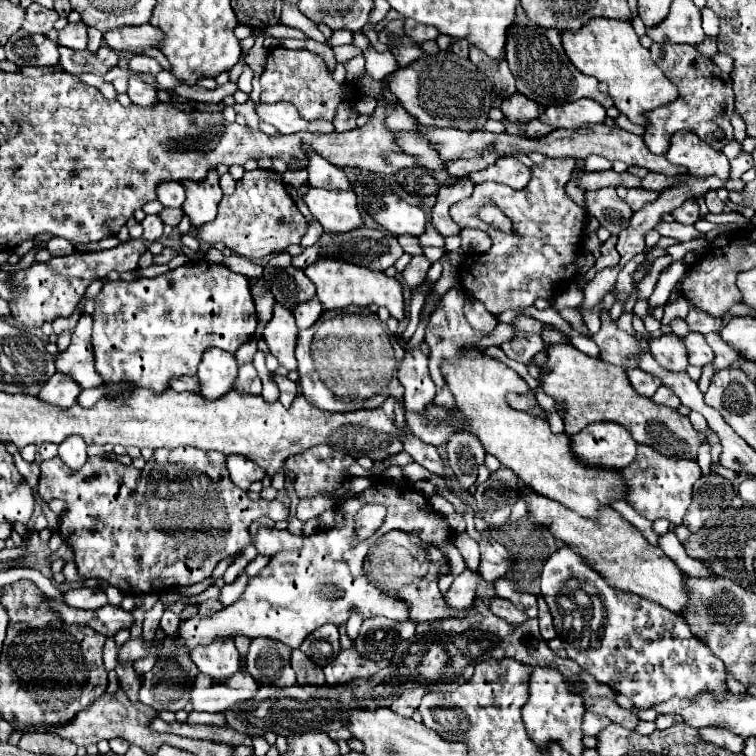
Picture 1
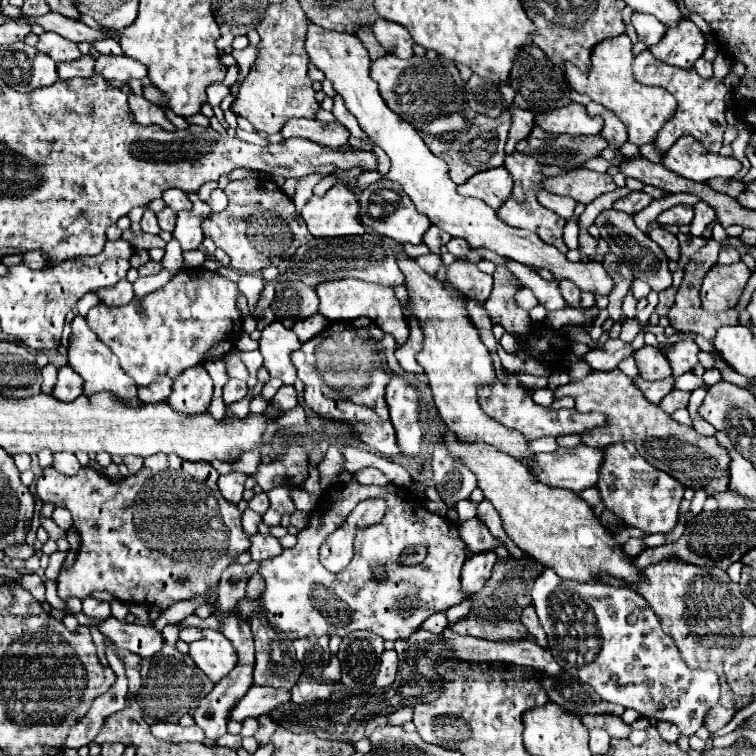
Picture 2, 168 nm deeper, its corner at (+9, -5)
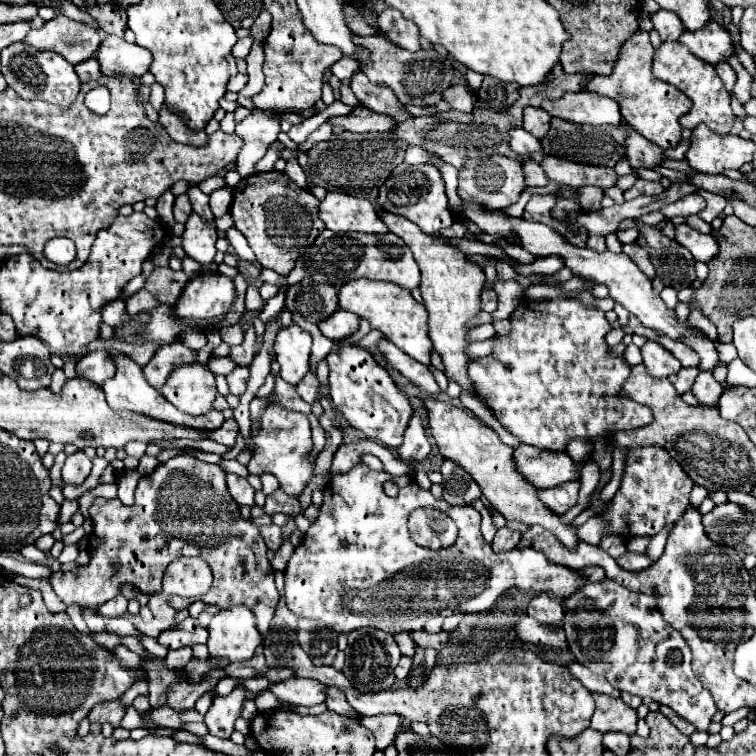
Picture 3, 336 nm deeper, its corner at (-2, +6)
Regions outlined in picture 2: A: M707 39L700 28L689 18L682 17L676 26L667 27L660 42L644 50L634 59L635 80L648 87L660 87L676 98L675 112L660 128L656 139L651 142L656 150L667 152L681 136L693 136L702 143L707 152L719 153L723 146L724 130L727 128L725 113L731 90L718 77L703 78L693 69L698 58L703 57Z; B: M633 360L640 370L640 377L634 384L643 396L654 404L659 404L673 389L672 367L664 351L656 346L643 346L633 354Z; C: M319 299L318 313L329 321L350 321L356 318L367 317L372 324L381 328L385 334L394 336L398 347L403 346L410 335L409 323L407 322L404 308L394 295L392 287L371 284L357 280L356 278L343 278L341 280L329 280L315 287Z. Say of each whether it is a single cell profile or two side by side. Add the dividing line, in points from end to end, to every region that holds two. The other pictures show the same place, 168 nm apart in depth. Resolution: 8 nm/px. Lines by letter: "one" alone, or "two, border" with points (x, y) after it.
A: two, border (647, 50), (657, 59), (662, 59), (666, 63), (692, 68)
B: two, border (670, 377), (654, 380), (640, 378)
C: one

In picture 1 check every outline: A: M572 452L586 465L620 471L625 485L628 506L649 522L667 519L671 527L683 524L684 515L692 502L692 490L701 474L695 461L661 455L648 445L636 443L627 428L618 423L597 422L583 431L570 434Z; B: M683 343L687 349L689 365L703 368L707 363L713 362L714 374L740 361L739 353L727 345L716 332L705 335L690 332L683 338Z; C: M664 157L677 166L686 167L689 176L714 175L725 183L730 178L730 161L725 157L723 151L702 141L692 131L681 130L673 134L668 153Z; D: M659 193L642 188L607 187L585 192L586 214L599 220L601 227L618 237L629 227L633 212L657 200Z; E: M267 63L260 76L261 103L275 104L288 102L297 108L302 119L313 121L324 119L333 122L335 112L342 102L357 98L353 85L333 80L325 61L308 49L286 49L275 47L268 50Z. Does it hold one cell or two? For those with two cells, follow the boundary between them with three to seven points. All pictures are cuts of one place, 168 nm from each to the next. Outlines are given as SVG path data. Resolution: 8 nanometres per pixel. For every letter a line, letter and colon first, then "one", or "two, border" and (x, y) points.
A: two, border (638, 444), (634, 459), (620, 472)
B: two, border (704, 335), (706, 343), (713, 352), (713, 362)
C: one
D: two, border (616, 188), (616, 194), (634, 211)
E: one

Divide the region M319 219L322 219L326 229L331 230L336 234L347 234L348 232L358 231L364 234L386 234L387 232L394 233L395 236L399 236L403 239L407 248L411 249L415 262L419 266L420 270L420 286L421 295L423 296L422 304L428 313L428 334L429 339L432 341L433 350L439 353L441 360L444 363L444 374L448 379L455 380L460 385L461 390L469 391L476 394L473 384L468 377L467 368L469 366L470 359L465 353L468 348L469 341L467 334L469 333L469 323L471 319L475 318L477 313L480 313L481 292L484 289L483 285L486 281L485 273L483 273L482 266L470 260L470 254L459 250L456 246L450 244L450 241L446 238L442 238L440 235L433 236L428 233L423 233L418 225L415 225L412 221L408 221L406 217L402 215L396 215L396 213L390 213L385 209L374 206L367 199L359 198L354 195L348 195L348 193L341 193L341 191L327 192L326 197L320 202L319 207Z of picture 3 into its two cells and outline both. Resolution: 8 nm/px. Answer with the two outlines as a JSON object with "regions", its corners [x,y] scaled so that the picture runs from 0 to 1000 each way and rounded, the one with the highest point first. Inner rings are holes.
{"regions":[[[[451,253],[433,254],[423,267],[422,290],[444,310],[474,306],[481,310],[511,310],[512,298],[501,288],[499,272],[485,263]]],[[[499,274],[501,288],[507,292],[508,298],[512,298],[516,308],[521,308],[522,312],[528,312],[533,316],[538,328],[544,329],[549,347],[554,352],[556,357],[556,378],[557,390],[560,392],[558,402],[566,414],[566,442],[567,448],[571,451],[573,463],[581,467],[583,476],[587,480],[587,495],[593,501],[602,503],[608,509],[610,516],[620,517],[630,521],[626,508],[619,499],[618,487],[620,484],[622,475],[615,467],[619,460],[620,451],[618,442],[620,440],[620,427],[623,422],[628,421],[631,414],[635,414],[636,386],[640,382],[639,377],[643,372],[642,361],[639,361],[638,352],[622,344],[622,336],[607,331],[603,325],[595,323],[595,319],[590,315],[585,315],[582,311],[573,312],[566,308],[560,308],[553,298],[549,298],[545,292],[540,292],[537,287],[532,284],[524,284],[524,282],[516,282],[509,276]]]]}

